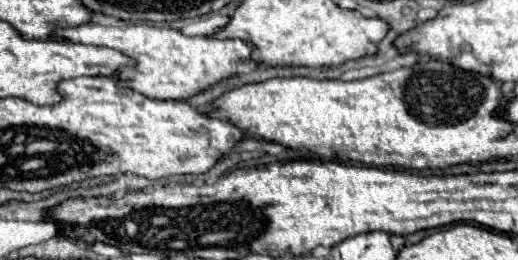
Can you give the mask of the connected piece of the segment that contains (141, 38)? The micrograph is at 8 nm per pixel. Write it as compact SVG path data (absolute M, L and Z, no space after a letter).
M81 24L73 28L57 30L57 36L63 36L71 42L107 46L119 50L139 64L135 68L125 68L119 72L121 86L131 86L149 98L159 100L187 100L201 94L203 90L233 78L237 66L251 60L253 48L243 40L219 40L213 36L185 36L175 28L157 28L147 24L135 24L127 28L99 26L99 24Z

